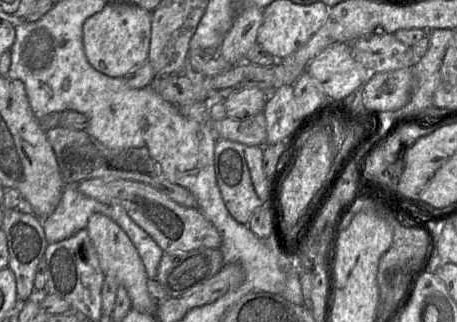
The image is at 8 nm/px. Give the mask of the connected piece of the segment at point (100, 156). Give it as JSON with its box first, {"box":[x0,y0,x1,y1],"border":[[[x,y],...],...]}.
{"box":[46,126,197,208],"border":[[[61,126],[46,131],[46,137],[54,151],[64,186],[94,178],[131,180],[152,186],[182,206],[197,208],[197,201],[192,193],[165,179],[160,165],[151,158],[145,147],[112,149],[100,143],[85,130],[72,130]]]}

